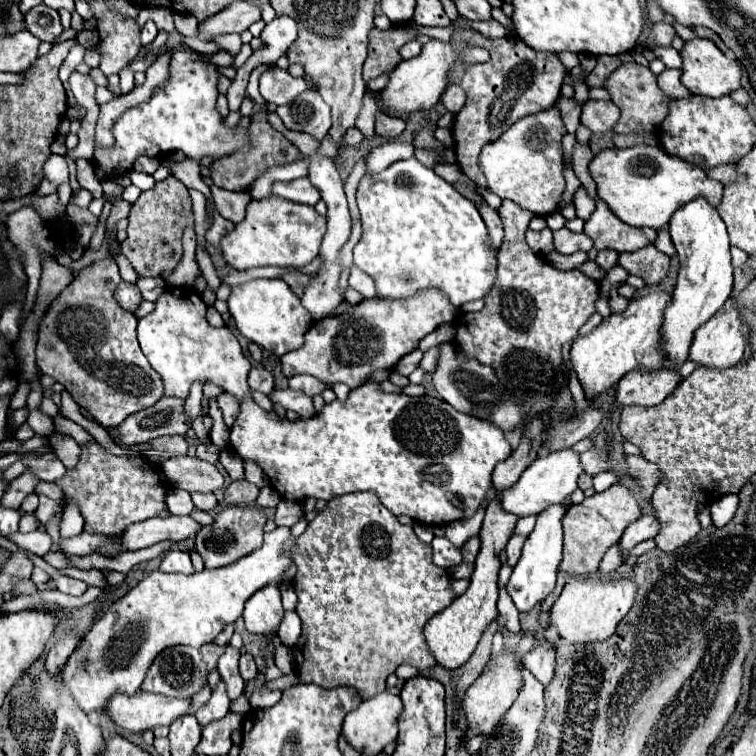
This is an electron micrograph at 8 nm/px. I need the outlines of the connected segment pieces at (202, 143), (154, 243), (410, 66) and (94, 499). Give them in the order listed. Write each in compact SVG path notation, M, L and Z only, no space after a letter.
M178 48L172 54L170 62L170 82L156 90L154 96L134 110L128 110L118 118L114 126L116 146L108 150L94 152L94 166L106 174L106 178L114 178L118 174L130 172L132 164L138 156L160 158L172 152L184 152L186 158L202 160L210 156L212 160L224 158L226 154L234 154L238 150L250 148L250 130L236 126L226 126L224 118L216 110L218 98L218 72L214 64L200 62L198 52Z
M168 176L162 182L156 182L156 186L148 192L142 192L140 198L132 204L130 216L128 216L128 238L120 244L122 254L130 260L130 264L134 266L134 270L138 272L138 276L166 276L170 274L176 264L182 258L182 232L186 226L192 226L194 218L192 218L192 200L188 194L188 188L178 182L174 176Z
M432 38L428 44L422 46L422 52L418 56L400 62L394 68L394 72L390 74L388 86L382 90L382 102L390 106L394 112L402 112L402 114L410 114L416 110L428 110L440 100L442 92L450 84L450 74L456 64L468 66L468 64L480 64L486 60L488 60L488 52L480 46Z
M90 442L82 446L82 456L76 468L68 470L66 476L56 482L64 490L66 498L76 500L80 514L86 520L86 532L114 536L134 522L158 516L158 512L166 508L164 498L168 492L168 482L160 470L160 462L142 458L140 452L144 450L144 446L146 444L134 446L132 450L136 452L136 456L124 458L112 456L100 444Z

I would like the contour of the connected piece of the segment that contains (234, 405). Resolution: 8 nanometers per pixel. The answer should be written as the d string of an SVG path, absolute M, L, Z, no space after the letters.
M220 394L220 396L218 396L218 408L222 410L224 422L226 422L226 426L230 428L230 426L234 424L236 416L238 416L238 402L236 402L236 398L230 396L230 394Z

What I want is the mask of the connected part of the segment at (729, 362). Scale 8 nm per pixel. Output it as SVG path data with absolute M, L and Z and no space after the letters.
M724 308L704 322L694 334L690 356L694 362L710 368L728 368L740 362L746 350L742 334L744 318L738 308Z

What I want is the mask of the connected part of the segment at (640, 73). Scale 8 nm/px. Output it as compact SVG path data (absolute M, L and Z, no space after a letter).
M624 64L616 72L610 74L610 78L606 80L604 88L610 92L612 102L622 112L620 122L614 128L618 134L656 130L662 124L662 120L668 116L670 98L662 94L662 90L656 84L656 76L650 72L650 68L644 68L640 64Z

